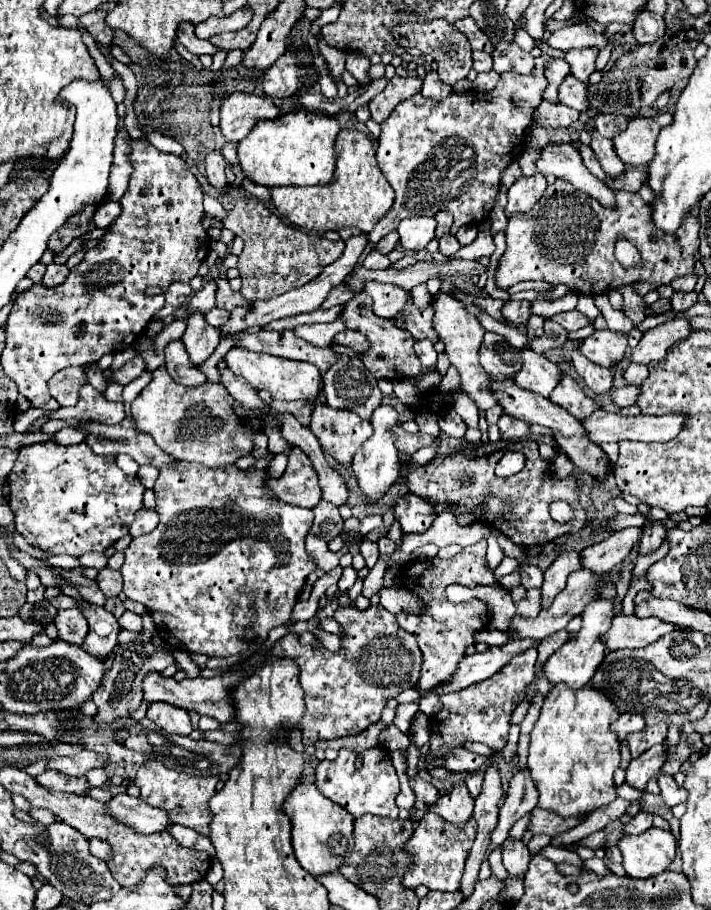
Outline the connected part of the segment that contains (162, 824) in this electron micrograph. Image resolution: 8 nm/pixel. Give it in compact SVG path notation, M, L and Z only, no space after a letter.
M117 794L111 802L107 802L109 812L115 820L131 826L139 834L153 834L153 832L165 832L171 828L171 820L167 810L147 806L141 798L131 798L129 794Z

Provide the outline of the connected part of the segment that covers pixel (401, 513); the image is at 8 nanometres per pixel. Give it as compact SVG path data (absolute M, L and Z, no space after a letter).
M405 494L397 500L393 508L393 516L399 522L403 534L425 532L435 520L435 506L419 496Z

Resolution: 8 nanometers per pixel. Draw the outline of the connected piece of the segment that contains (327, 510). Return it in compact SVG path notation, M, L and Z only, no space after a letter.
M321 500L313 508L313 512L315 512L315 520L313 520L311 532L315 536L319 536L325 542L331 542L335 536L341 534L341 530L343 530L343 518L341 518L337 506L333 506L331 502Z

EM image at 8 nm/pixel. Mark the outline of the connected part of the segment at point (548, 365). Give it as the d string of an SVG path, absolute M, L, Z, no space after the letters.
M523 350L523 360L525 362L523 362L521 372L515 376L517 386L549 398L551 390L563 378L561 368L555 362L547 360L545 356L535 354L533 350Z

